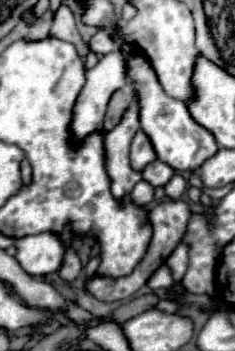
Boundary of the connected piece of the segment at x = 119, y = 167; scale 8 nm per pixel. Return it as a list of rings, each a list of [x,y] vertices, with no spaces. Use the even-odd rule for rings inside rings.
[[[133,95],[129,109],[125,111],[119,125],[105,133],[105,157],[107,157],[107,171],[111,177],[111,193],[115,199],[127,195],[135,183],[139,183],[141,173],[131,167],[129,161],[129,147],[135,133],[141,129],[139,123],[139,99]]]

